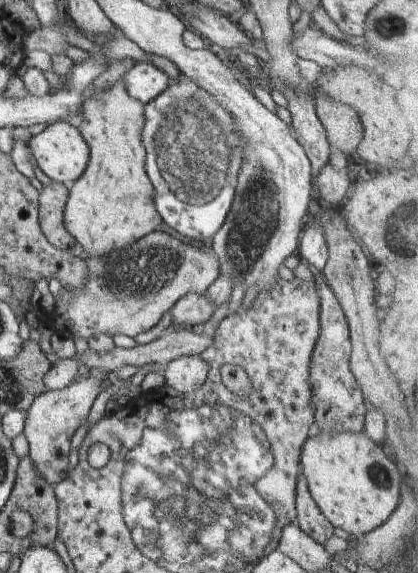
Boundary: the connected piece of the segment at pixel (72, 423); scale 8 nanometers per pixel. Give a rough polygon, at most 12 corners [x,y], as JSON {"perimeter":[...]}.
{"perimeter":[[89,372],[38,395],[24,436],[38,474],[65,479],[70,441],[102,392]]}

